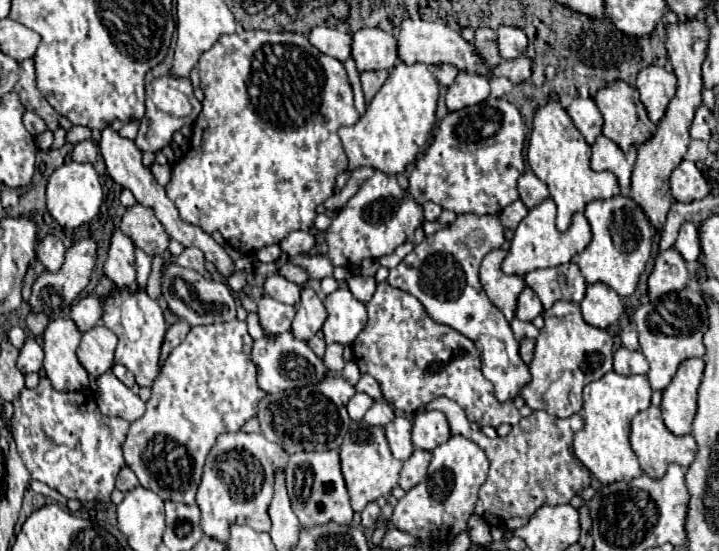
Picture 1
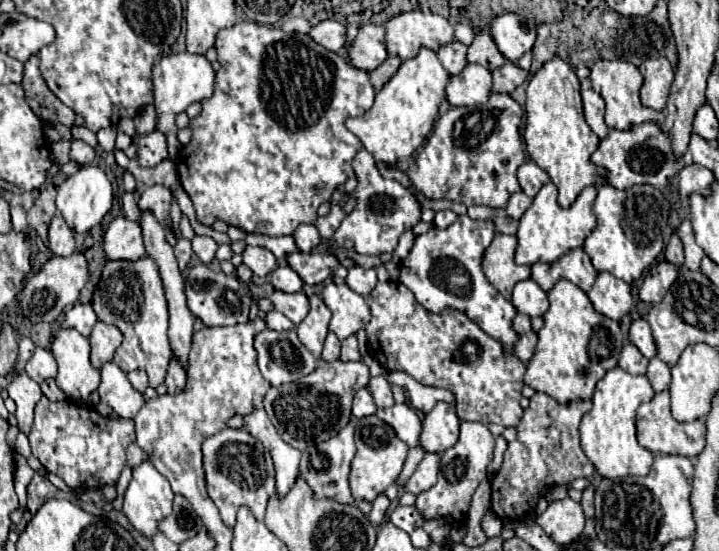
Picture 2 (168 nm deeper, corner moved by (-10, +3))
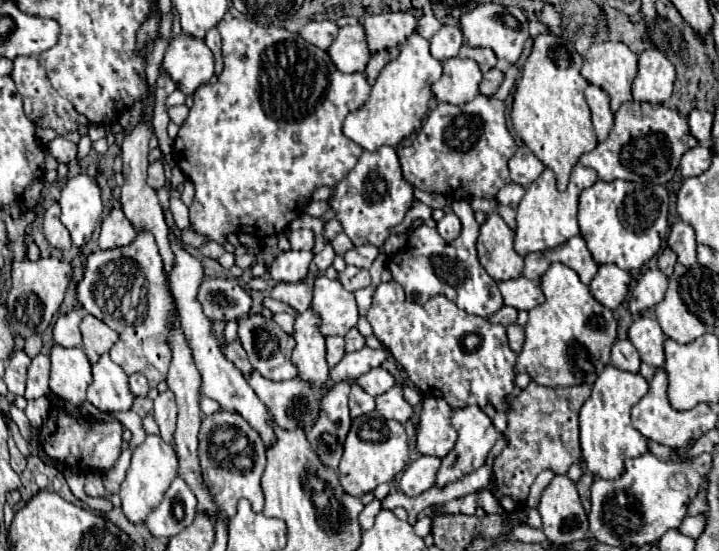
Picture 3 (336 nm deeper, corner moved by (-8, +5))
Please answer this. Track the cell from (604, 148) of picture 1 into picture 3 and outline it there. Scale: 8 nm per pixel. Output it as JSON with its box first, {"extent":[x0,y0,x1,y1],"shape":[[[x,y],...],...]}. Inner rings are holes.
{"extent":[579,101,697,185],"shape":[[[627,101],[615,113],[615,125],[609,137],[593,151],[581,155],[579,163],[597,171],[601,181],[647,181],[653,185],[665,185],[675,175],[685,151],[697,147],[697,139],[689,133],[687,119],[665,105],[651,105],[639,101]]]}

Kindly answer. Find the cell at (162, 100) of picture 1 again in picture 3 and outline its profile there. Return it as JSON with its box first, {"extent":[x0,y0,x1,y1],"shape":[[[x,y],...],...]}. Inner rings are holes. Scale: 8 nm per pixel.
{"extent":[163,33,215,95],"shape":[[[181,33],[169,41],[163,67],[177,83],[181,83],[181,89],[187,95],[193,95],[197,87],[213,77],[215,59],[203,39]]]}

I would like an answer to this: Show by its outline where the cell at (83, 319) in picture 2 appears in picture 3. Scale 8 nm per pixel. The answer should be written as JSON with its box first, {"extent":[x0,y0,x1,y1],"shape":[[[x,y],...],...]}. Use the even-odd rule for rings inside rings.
{"extent":[53,309,83,347],"shape":[[[73,309],[71,313],[59,315],[53,327],[53,339],[61,347],[81,347],[81,333],[79,333],[79,323],[83,319],[81,309]]]}

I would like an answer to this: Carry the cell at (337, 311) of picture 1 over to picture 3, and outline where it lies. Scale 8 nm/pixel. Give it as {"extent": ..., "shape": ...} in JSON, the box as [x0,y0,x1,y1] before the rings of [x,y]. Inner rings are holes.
{"extent":[311,275,357,335],"shape":[[[319,275],[315,279],[315,293],[311,309],[321,317],[319,331],[327,335],[347,335],[349,329],[357,325],[357,301],[351,291],[347,291],[339,279],[327,279]]]}

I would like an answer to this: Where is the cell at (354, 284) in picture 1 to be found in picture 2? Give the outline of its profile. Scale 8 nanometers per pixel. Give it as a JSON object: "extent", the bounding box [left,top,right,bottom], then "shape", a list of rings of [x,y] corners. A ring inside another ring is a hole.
{"extent":[345,265,377,295],"shape":[[[353,265],[353,267],[349,269],[349,275],[347,275],[345,283],[347,283],[355,293],[367,295],[367,293],[371,293],[371,289],[375,289],[375,285],[377,285],[377,273],[375,273],[375,269],[363,269],[363,267],[359,267],[359,265]]]}

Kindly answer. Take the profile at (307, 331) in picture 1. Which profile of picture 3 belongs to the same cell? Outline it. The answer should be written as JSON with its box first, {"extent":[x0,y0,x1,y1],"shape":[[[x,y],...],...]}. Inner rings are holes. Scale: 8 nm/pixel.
{"extent":[293,309,329,387],"shape":[[[307,309],[295,319],[295,349],[293,365],[299,377],[311,387],[321,387],[329,379],[329,367],[325,361],[325,337],[319,333],[319,315]]]}

